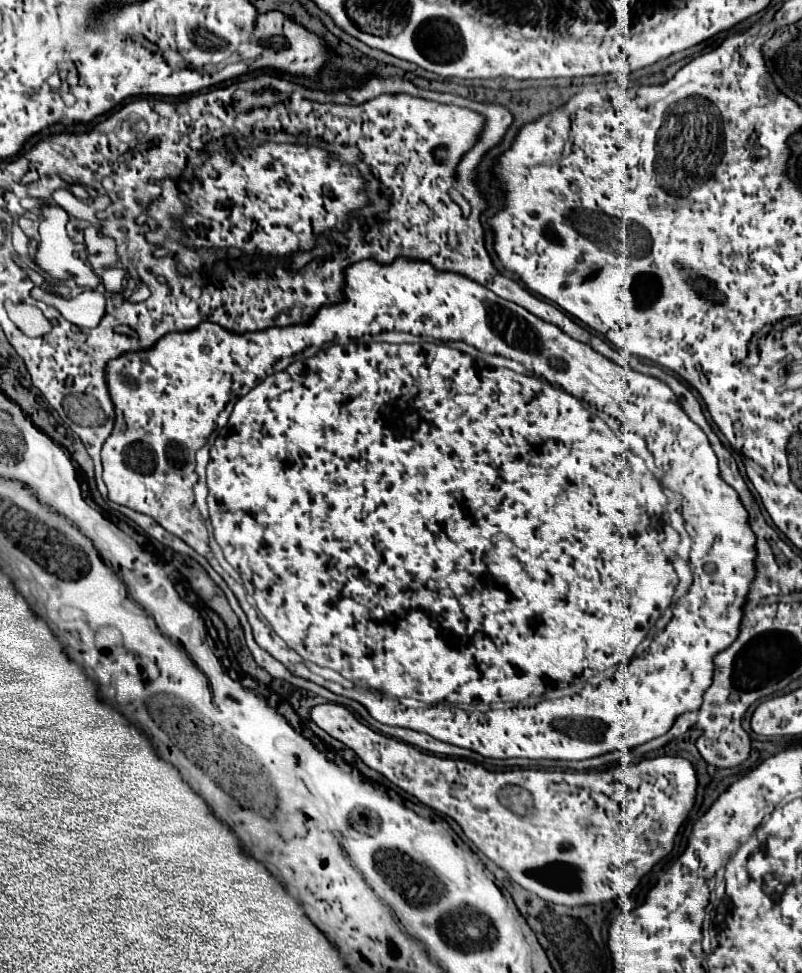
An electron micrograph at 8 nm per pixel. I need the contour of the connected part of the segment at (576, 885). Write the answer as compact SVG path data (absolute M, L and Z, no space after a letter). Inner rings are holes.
M325 702L313 706L311 720L329 736L349 746L369 768L383 774L395 786L415 796L419 802L434 811L451 816L463 828L465 836L525 890L537 894L547 902L563 904L569 908L593 906L631 894L639 880L659 860L671 854L677 830L691 814L697 798L697 774L693 770L693 764L681 756L651 758L639 764L623 764L603 772L547 772L541 768L489 772L475 762L461 758L439 758L425 754L411 744L377 734L339 704ZM509 784L517 784L531 792L535 800L535 814L531 818L523 818L501 806L497 792Z

